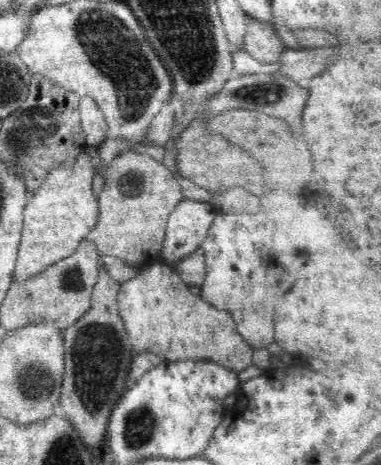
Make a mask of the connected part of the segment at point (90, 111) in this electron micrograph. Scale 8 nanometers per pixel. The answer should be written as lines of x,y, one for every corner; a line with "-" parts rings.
81,97
79,100
79,117
85,133
88,148
97,148
106,140
107,121
99,110
95,99

